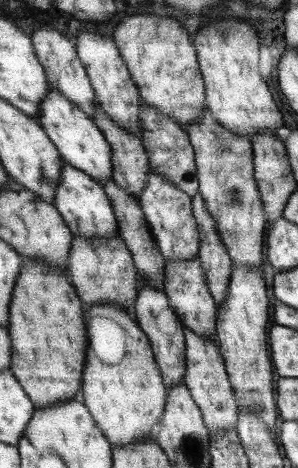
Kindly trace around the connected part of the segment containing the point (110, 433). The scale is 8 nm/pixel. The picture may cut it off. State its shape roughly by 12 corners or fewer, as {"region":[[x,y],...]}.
{"region":[[107,301],[125,333],[122,363],[87,346],[79,399],[111,446],[153,438],[164,411],[148,339]]}

